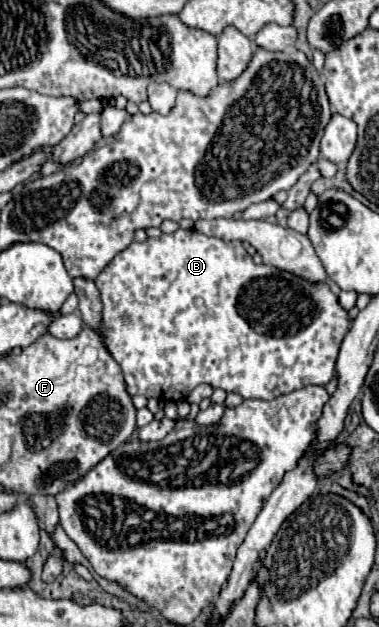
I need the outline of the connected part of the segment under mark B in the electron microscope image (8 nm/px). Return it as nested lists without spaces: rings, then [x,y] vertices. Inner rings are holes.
[[[177,230],[173,234],[161,234],[157,238],[147,238],[145,242],[131,242],[123,252],[119,252],[111,264],[107,264],[101,274],[95,278],[95,286],[101,292],[101,322],[99,322],[99,334],[103,338],[105,348],[115,358],[115,362],[121,366],[125,374],[125,384],[135,388],[135,394],[141,394],[145,398],[159,398],[161,402],[179,402],[187,398],[187,394],[201,382],[211,384],[213,388],[223,388],[225,392],[237,392],[243,398],[259,398],[259,400],[273,400],[277,396],[289,394],[293,390],[299,390],[309,384],[325,386],[335,376],[335,360],[339,354],[339,346],[343,342],[343,336],[349,330],[349,314],[339,304],[337,296],[331,292],[327,282],[307,282],[301,276],[295,276],[291,272],[279,270],[275,266],[261,264],[257,266],[253,258],[247,254],[243,244],[237,242],[223,242],[213,236],[205,236],[195,230]]]

